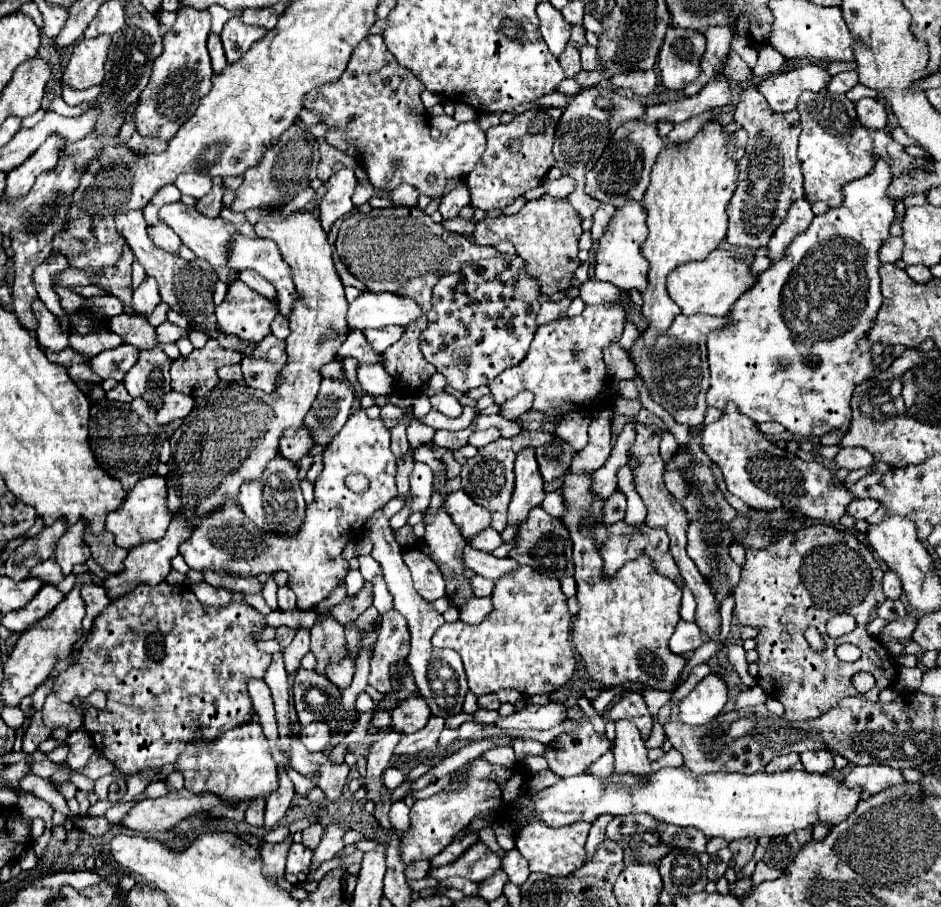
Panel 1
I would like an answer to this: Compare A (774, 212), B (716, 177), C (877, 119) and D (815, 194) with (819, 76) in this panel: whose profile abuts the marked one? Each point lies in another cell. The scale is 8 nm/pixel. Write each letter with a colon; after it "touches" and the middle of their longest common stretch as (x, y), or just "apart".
A: touches (769, 105)
B: apart
C: apart
D: touches (804, 92)

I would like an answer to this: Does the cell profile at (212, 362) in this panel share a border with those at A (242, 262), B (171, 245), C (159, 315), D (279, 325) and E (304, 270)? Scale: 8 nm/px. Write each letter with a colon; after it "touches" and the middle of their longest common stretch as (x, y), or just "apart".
A: apart
B: apart
C: apart
D: apart
E: touches (211, 391)

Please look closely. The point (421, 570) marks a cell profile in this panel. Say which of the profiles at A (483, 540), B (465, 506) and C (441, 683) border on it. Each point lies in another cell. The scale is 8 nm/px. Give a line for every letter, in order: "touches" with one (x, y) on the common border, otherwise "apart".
A: apart
B: apart
C: touches (412, 579)

